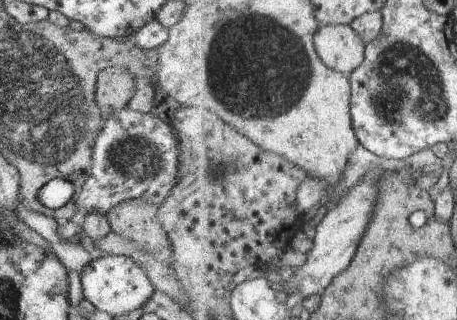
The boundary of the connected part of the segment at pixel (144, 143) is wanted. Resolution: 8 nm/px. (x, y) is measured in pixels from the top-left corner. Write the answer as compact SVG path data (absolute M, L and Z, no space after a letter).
M125 107L103 118L103 127L91 146L89 177L75 200L79 220L91 212L103 212L120 201L143 198L158 206L176 182L178 142L161 119Z

